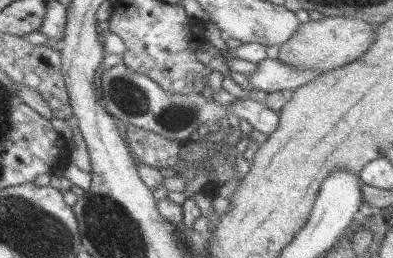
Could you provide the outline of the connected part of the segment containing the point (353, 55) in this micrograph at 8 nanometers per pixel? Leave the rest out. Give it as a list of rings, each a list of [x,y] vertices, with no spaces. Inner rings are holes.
[[[323,16],[323,18],[313,21],[300,23],[295,32],[278,48],[277,60],[283,64],[293,66],[293,68],[303,68],[311,71],[311,68],[317,72],[317,75],[345,65],[354,59],[357,59],[365,50],[367,50],[374,41],[376,27],[368,25],[365,20],[359,20],[353,16]]]

